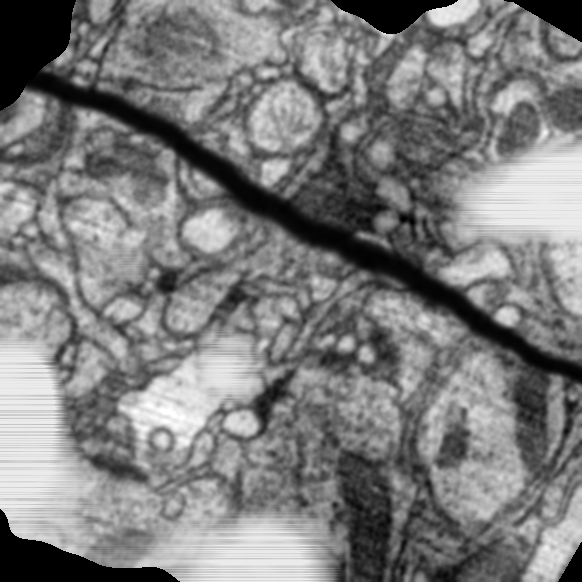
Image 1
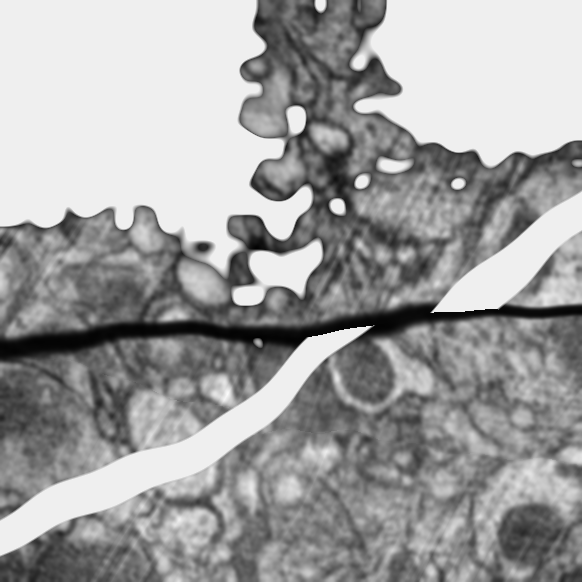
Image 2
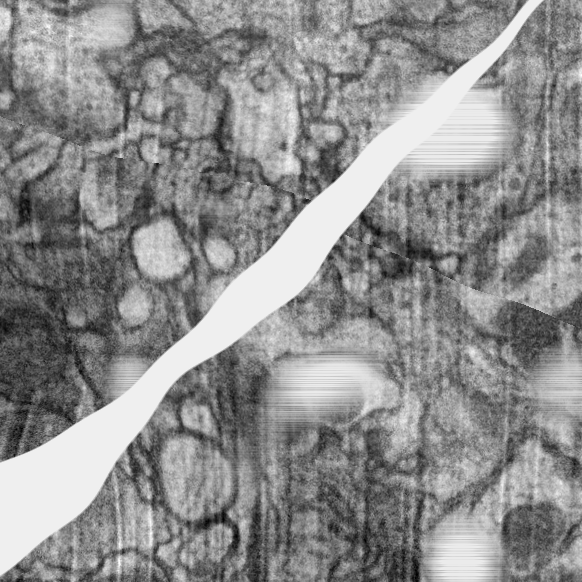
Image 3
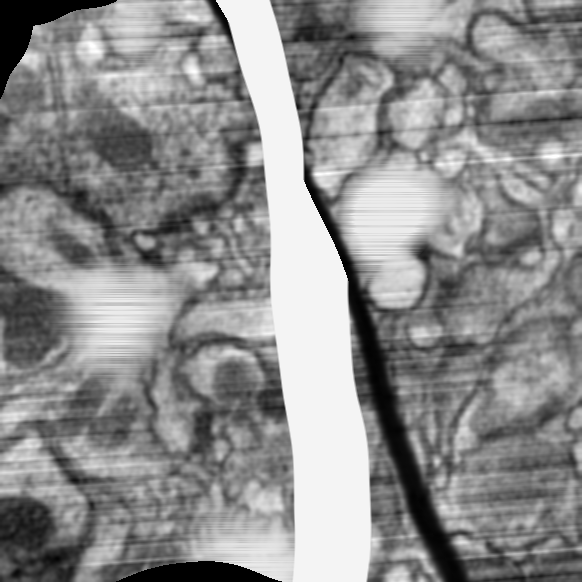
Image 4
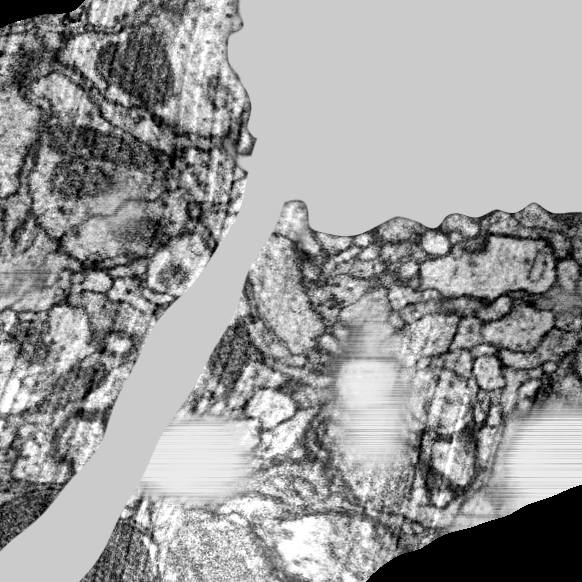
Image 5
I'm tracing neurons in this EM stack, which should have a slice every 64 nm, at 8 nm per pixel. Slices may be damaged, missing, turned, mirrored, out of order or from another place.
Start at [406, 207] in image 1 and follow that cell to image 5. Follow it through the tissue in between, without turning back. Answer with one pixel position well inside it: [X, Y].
[127, 290]

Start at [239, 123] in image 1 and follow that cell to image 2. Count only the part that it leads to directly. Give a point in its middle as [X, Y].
[183, 388]

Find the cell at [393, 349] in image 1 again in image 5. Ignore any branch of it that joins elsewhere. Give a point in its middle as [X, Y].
[203, 178]

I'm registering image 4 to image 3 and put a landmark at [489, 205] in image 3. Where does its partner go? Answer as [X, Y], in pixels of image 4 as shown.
[100, 186]

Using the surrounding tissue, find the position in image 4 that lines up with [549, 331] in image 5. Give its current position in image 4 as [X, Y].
[434, 84]

